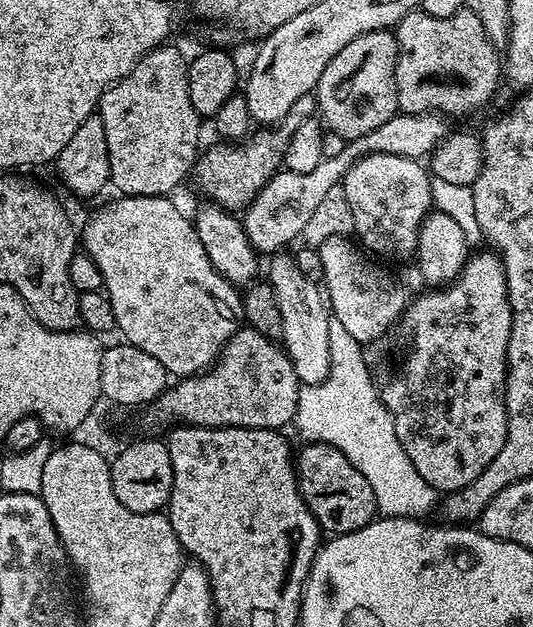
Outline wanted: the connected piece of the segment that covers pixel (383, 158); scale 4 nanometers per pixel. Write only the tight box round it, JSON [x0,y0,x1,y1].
[341,153,433,260]

